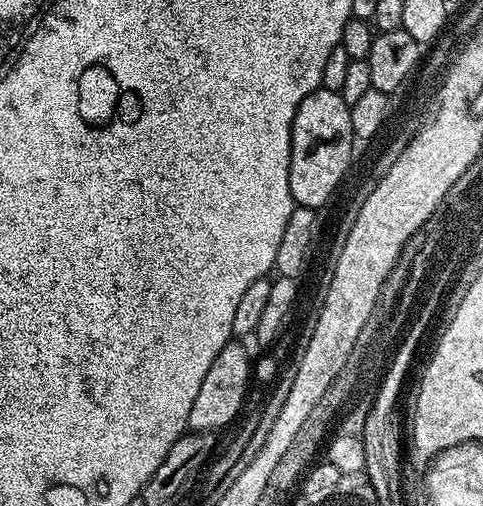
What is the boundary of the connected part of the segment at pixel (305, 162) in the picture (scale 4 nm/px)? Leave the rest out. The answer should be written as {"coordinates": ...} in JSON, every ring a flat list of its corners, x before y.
{"coordinates":[[318,89,303,97,293,118,289,158,289,184,296,206,321,209,344,181,349,162,353,159,355,144,350,106,347,101,343,101,340,91]]}

